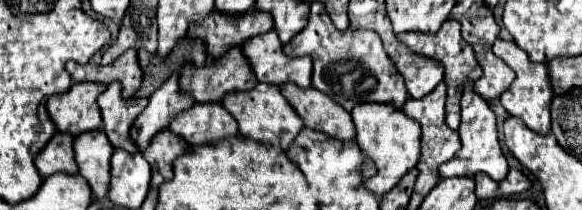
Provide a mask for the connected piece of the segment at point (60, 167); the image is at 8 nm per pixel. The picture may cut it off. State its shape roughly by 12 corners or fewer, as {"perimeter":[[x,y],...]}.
{"perimeter":[[55,134],[37,154],[43,178],[77,174],[73,138]]}

